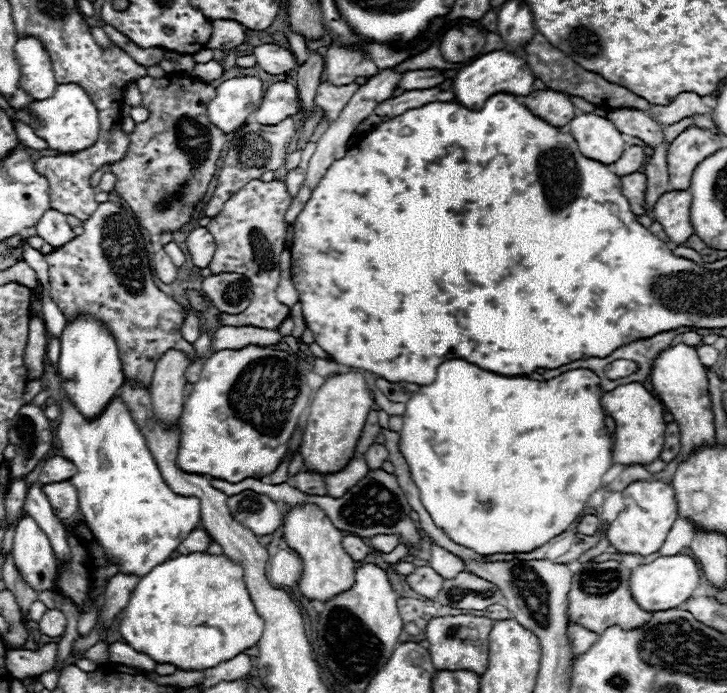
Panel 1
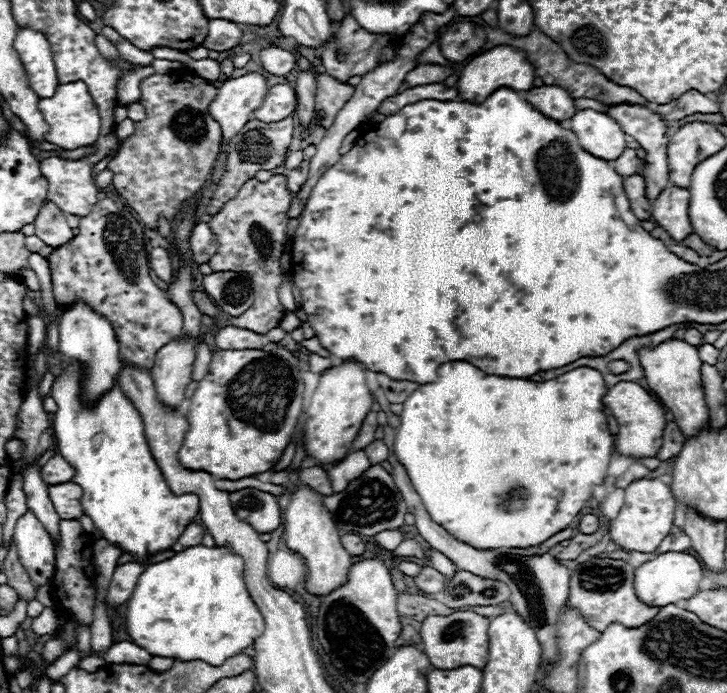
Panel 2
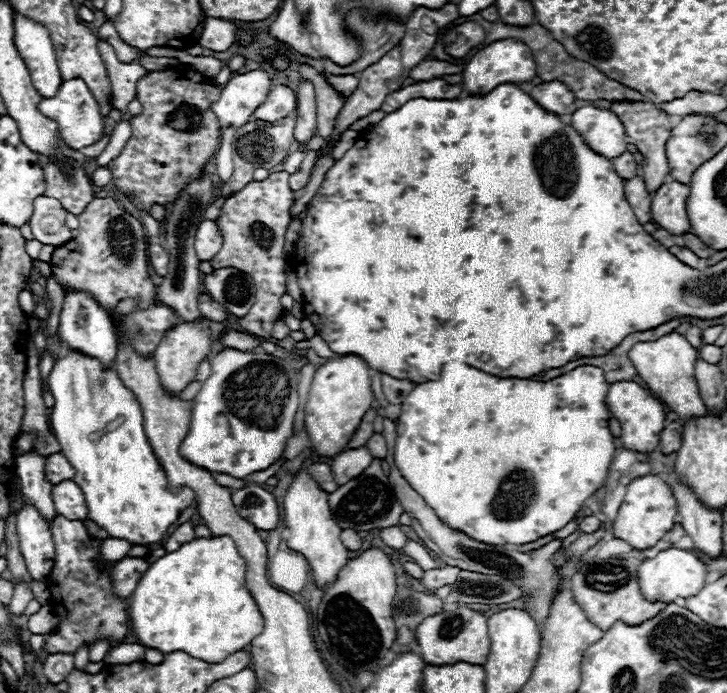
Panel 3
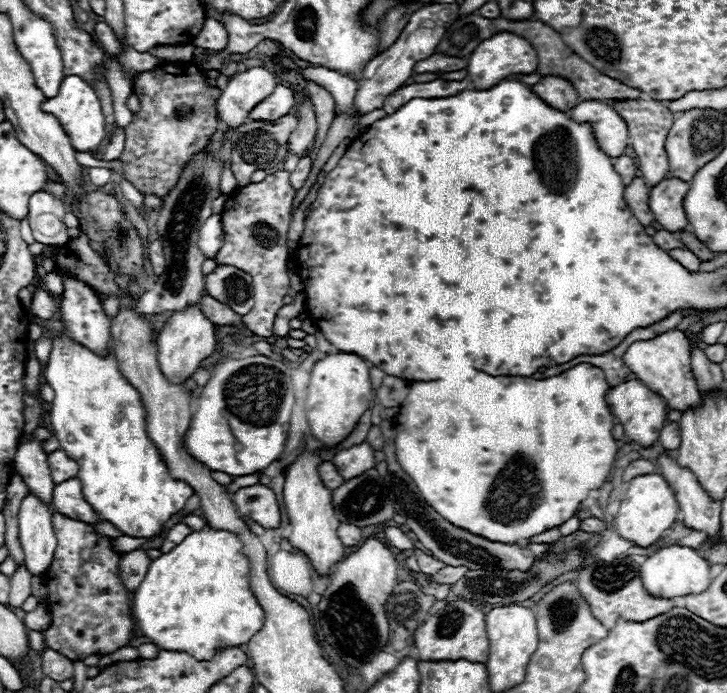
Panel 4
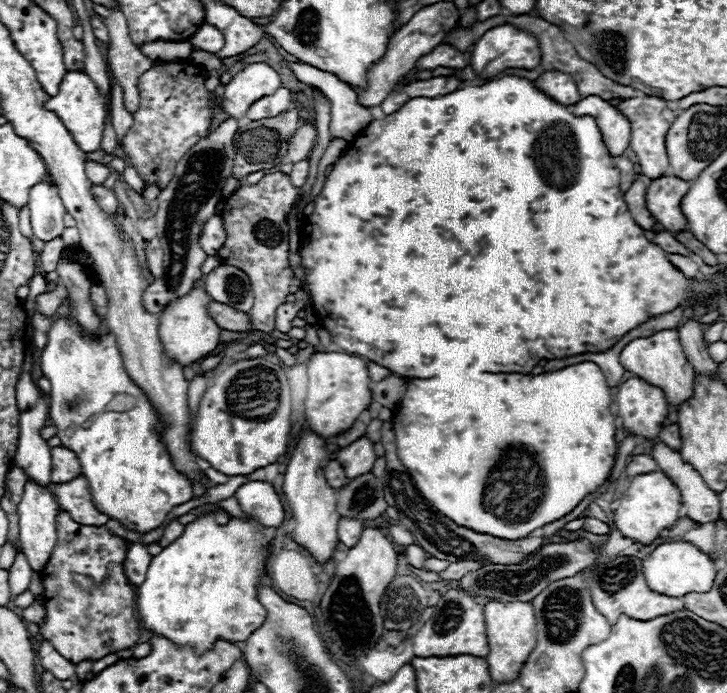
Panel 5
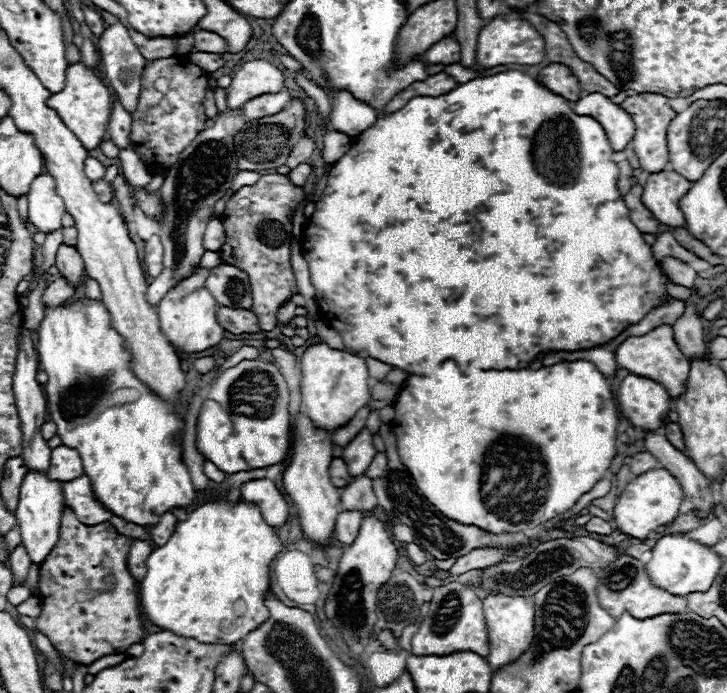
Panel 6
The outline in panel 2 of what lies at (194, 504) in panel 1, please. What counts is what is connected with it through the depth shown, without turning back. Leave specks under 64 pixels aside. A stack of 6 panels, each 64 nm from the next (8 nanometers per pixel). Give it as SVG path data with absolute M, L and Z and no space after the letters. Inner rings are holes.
M64 364L60 376L56 376L50 396L56 400L58 410L54 412L54 436L58 442L58 454L62 454L76 470L74 484L82 488L82 508L84 514L92 518L94 526L102 532L102 536L112 542L120 544L124 552L134 552L136 562L148 564L148 556L168 550L174 540L184 532L184 526L192 522L192 518L198 512L198 496L196 494L182 494L174 496L170 488L166 486L166 480L148 448L144 428L142 428L142 416L134 408L134 404L128 400L128 396L120 390L118 384L114 384L96 404L84 404L80 396L82 388L82 368L80 364Z

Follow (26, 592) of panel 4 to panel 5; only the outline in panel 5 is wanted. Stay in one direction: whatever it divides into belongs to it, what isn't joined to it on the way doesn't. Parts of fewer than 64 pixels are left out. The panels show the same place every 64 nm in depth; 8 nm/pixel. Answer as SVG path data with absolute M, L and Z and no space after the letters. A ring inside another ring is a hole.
M16 552L14 564L10 568L10 590L12 590L12 598L28 588L30 574L32 574L32 568L30 568L26 556L22 552Z

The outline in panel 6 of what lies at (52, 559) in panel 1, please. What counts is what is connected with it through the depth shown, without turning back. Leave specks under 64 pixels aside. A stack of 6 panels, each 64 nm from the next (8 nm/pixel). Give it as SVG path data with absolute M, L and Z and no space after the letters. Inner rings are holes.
M28 470L22 486L20 486L20 496L18 496L18 506L16 506L16 520L20 526L22 534L22 544L30 556L32 562L40 564L50 550L54 548L58 540L58 528L60 528L60 516L64 510L64 496L62 496L62 482L60 480L50 480L44 472Z

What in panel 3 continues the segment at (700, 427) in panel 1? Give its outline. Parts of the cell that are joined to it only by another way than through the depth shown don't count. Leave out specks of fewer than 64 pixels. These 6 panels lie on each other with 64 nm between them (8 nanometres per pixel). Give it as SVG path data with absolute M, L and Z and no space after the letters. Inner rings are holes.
M670 332L654 342L638 342L628 352L628 358L634 364L638 376L650 388L650 392L654 392L668 408L672 408L680 420L706 414L706 406L700 398L698 384L694 378L694 362L698 358L698 352L688 344L688 340L682 334Z

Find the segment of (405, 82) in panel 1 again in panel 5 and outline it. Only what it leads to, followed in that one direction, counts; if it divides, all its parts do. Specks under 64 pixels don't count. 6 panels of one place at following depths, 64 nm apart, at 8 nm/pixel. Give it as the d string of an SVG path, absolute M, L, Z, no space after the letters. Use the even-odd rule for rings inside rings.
M438 44L432 52L428 52L426 56L422 56L416 62L418 70L430 70L430 68L438 68L438 66L446 66L446 68L464 68L468 66L468 60L464 58L464 54L450 46L450 44Z

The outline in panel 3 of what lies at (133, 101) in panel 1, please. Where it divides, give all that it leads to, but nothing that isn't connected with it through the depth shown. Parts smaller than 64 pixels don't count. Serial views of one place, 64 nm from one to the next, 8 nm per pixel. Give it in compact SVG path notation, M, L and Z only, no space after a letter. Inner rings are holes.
M98 40L98 50L102 52L102 60L104 60L104 66L106 66L106 72L108 72L108 78L110 78L110 86L112 86L112 106L122 114L122 120L130 120L130 114L128 114L128 102L136 98L136 82L148 72L146 68L140 68L138 70L138 64L124 64L116 58L112 46L104 40Z

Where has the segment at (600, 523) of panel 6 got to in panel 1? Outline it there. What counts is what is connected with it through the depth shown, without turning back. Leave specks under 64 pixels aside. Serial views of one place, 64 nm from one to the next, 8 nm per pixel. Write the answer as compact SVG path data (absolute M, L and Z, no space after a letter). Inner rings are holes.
M594 514L582 516L582 520L580 520L580 524L578 524L578 532L580 532L580 534L592 536L592 534L596 534L598 530L600 530L600 520L598 520L598 516L594 516Z

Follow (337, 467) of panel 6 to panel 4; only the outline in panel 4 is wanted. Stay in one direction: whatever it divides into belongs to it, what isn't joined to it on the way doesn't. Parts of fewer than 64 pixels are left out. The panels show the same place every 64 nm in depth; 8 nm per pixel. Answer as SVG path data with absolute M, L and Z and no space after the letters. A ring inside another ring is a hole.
M324 462L322 464L322 468L318 468L318 472L320 472L320 476L322 476L322 482L326 484L326 488L330 488L330 490L334 490L334 488L338 488L338 486L342 486L346 480L342 478L342 474L338 472L338 468L332 464L332 462Z

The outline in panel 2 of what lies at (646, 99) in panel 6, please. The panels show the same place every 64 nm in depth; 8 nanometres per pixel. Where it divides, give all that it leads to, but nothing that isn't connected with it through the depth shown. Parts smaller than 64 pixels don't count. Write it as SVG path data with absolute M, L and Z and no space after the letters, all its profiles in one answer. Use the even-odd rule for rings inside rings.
M616 104L608 108L608 114L614 116L614 120L618 120L618 124L622 124L622 130L632 136L640 148L646 152L644 158L644 170L642 176L646 180L646 196L650 196L650 200L654 200L662 188L666 188L668 182L668 162L666 162L666 146L670 142L670 130L668 130L668 122L662 120L660 114L648 110L646 106L638 106L638 104Z

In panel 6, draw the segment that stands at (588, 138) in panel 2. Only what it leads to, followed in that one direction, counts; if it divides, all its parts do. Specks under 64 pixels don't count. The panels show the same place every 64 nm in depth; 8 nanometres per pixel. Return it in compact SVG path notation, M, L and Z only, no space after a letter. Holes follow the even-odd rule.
M600 92L584 94L580 100L576 100L573 110L580 116L592 116L602 124L602 128L606 128L606 136L614 152L626 148L626 144L634 136L634 122L630 114L620 104L614 104L608 96Z

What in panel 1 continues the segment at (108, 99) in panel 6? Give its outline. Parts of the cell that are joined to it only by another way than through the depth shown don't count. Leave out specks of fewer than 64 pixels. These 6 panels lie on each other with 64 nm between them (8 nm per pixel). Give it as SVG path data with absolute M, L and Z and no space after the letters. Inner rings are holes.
M58 84L54 96L34 102L32 110L42 120L42 124L32 122L32 118L26 112L16 112L16 116L22 122L30 124L34 128L36 136L46 140L52 150L58 150L58 152L80 152L80 150L92 146L98 140L98 130L100 130L98 110L96 110L94 102L90 100L90 96L86 94L86 90L82 86L78 86L78 84Z

